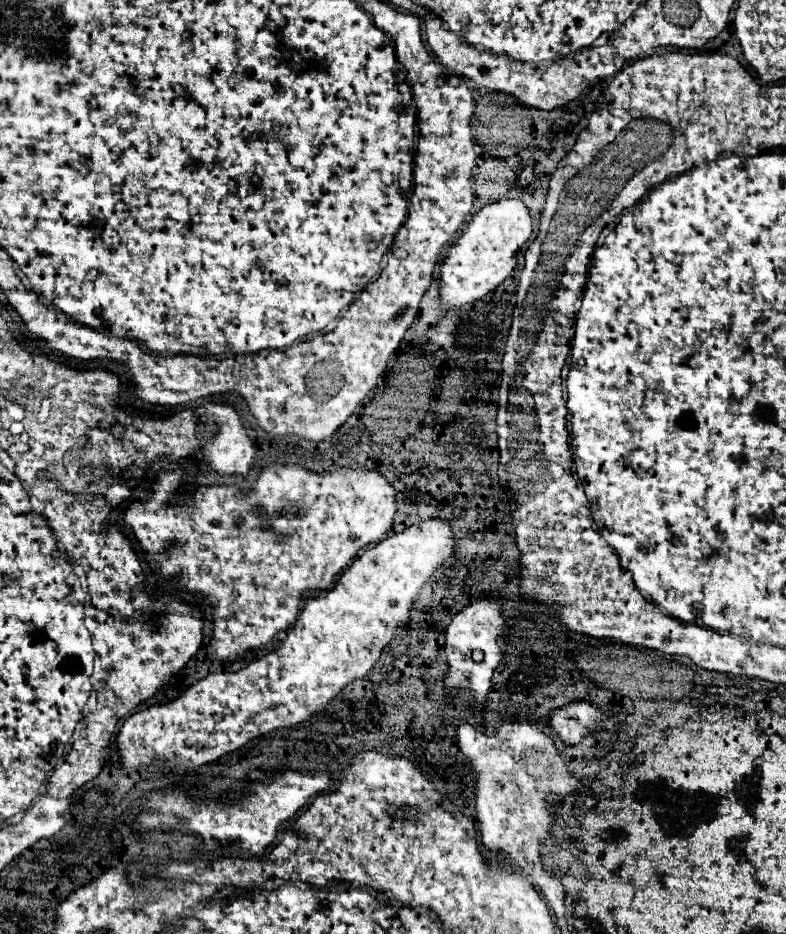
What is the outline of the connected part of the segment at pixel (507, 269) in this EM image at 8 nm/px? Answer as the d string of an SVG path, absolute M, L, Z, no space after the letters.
M500 199L484 205L468 223L468 229L452 245L440 271L440 299L444 307L474 303L494 291L516 267L518 251L532 235L530 209L518 199Z

